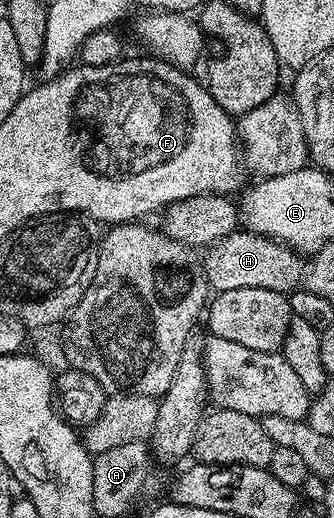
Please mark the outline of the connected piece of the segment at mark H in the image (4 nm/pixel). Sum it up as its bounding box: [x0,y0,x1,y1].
[202,232,306,294]

